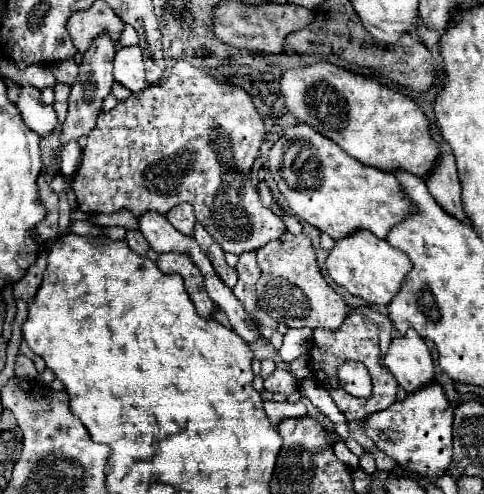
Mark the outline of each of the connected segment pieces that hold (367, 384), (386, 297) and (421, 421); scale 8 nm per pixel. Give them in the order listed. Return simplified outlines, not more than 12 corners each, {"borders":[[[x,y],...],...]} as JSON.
{"borders":[[[344,362],[338,382],[348,394],[368,398],[371,377],[360,362]],[[362,230],[336,242],[330,278],[388,306],[410,258]],[[432,382],[362,426],[400,468],[440,478],[452,410]]]}

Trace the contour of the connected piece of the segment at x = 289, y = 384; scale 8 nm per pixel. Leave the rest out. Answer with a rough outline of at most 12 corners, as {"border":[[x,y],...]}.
{"border":[[276,368],[264,390],[290,394],[298,390],[298,380]]}

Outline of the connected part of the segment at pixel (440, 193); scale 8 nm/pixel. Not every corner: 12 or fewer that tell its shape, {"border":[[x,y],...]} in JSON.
{"border":[[432,130],[440,162],[426,186],[438,206],[466,220],[450,146]]}

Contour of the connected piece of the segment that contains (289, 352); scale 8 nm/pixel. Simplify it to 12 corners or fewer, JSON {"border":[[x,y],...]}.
{"border":[[290,328],[284,334],[280,358],[292,362],[310,352],[310,328]]}

